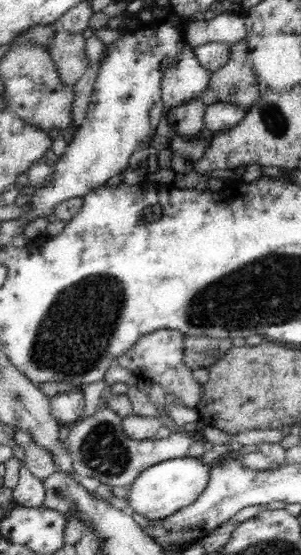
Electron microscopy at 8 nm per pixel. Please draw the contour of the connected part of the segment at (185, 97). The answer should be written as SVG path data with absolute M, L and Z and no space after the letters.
M185 42L175 62L163 72L162 101L166 110L199 99L199 94L210 88L213 72L199 64L194 48Z

